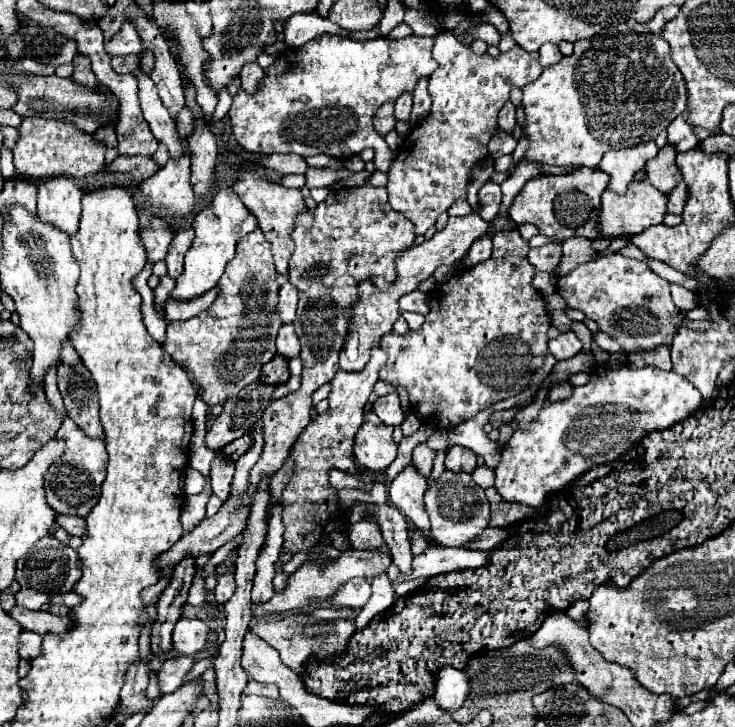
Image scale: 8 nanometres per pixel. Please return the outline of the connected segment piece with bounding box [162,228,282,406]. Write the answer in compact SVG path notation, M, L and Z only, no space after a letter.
M260 228L240 238L236 258L228 262L218 288L220 294L208 310L186 322L170 322L162 344L166 354L192 370L192 376L204 388L208 406L224 404L244 386L256 382L262 366L276 354L274 340L282 326L276 314L278 284L270 244Z

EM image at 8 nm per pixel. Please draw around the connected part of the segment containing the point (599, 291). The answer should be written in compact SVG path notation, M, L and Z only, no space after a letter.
M608 254L608 256L602 256L598 260L592 260L588 264L578 266L568 276L558 278L556 292L566 300L566 304L570 308L584 312L586 318L594 320L598 324L600 332L606 332L612 340L616 340L622 346L622 354L626 354L626 356L648 352L648 348L642 346L644 340L648 338L646 334L652 334L652 352L654 352L658 346L666 346L674 338L674 334L682 326L686 326L686 316L676 308L676 304L670 298L668 280L654 274L646 262L632 260L632 258L626 258L622 254Z

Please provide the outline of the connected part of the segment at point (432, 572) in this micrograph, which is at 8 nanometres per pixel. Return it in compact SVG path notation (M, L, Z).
M428 546L424 554L412 562L412 578L438 576L454 570L476 570L488 564L490 550L470 550L454 546Z

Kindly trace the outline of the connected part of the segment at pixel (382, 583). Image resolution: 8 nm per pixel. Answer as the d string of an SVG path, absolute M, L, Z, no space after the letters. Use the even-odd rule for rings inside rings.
M386 574L376 576L372 580L372 596L368 604L360 610L360 614L354 618L354 626L364 628L376 614L392 608L392 602L394 602L394 592L392 592L392 584L388 582Z

